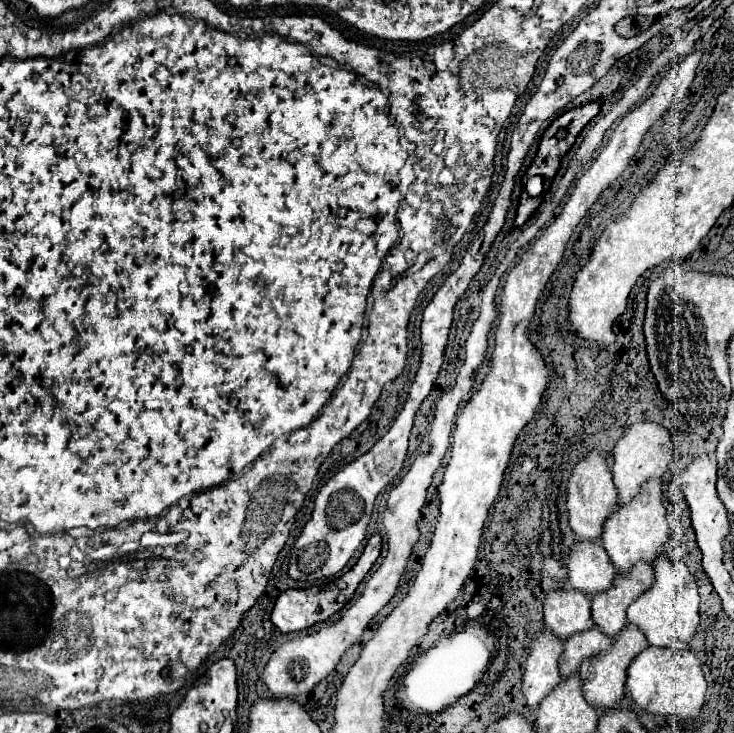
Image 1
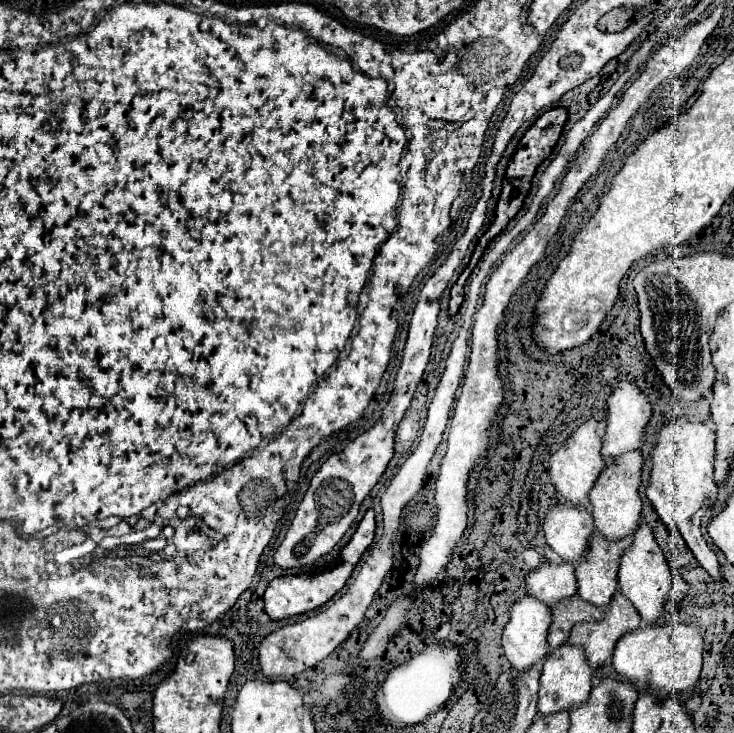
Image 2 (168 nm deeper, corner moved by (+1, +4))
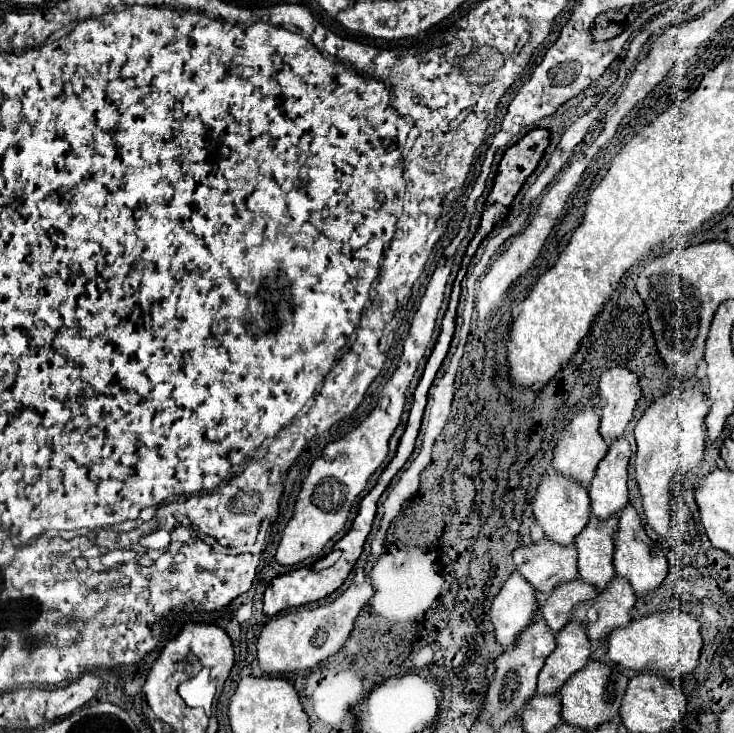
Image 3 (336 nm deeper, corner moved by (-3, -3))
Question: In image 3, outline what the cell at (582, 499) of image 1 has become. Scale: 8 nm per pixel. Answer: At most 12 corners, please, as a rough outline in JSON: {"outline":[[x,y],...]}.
{"outline":[[594,409],[576,413],[552,469],[588,487],[608,445]]}

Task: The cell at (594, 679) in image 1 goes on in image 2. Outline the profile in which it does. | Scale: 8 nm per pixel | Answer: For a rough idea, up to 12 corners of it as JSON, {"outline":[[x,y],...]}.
{"outline":[[616,592],[598,622],[576,624],[570,642],[592,668],[610,660],[618,638],[640,614]]}

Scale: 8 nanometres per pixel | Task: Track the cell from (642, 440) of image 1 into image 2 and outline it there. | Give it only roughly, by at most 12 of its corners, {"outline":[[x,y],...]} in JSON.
{"outline":[[632,380],[606,400],[602,456],[638,450],[652,408]]}

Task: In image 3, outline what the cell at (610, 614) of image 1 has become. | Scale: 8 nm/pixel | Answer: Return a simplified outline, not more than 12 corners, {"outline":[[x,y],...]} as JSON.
{"outline":[[590,519],[576,537],[580,581],[604,591],[616,577],[618,519]]}

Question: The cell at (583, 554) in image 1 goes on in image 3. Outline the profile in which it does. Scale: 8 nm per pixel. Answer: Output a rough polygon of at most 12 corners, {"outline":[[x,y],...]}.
{"outline":[[542,477],[532,499],[546,537],[564,547],[590,521],[588,491]]}

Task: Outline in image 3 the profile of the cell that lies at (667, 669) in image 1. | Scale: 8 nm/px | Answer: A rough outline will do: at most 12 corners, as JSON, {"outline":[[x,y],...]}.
{"outline":[[652,613],[608,637],[608,657],[640,673],[692,677],[700,623]]}

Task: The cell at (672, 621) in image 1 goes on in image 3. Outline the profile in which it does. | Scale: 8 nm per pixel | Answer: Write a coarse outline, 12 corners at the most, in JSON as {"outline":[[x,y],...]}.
{"outline":[[632,505],[620,513],[616,575],[636,595],[656,591],[668,561]]}

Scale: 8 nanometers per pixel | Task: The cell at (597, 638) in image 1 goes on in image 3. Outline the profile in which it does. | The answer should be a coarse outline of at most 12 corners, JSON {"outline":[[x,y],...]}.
{"outline":[[574,579],[542,605],[550,631],[570,621],[576,603],[598,597],[596,587]]}

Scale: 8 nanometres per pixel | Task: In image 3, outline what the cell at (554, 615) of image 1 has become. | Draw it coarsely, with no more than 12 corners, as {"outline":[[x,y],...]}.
{"outline":[[550,539],[514,553],[516,571],[550,595],[578,577],[576,547]]}

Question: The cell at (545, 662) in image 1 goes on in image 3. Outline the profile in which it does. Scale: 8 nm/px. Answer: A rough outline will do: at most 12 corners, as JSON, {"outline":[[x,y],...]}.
{"outline":[[512,573],[490,607],[498,643],[512,649],[540,603]]}

